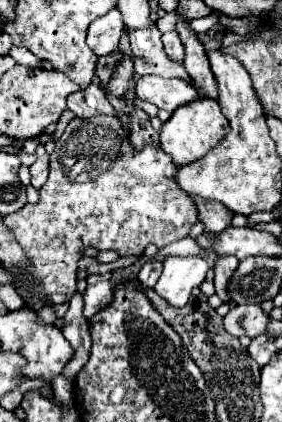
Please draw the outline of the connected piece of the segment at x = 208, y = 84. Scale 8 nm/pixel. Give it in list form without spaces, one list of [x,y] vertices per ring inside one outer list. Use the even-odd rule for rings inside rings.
[[[179,21],[177,25],[177,33],[185,45],[185,61],[183,67],[187,69],[189,77],[193,79],[193,85],[197,87],[197,91],[201,93],[201,97],[207,99],[217,99],[217,81],[213,77],[213,71],[209,67],[207,55],[203,45],[197,39],[197,33],[191,31],[187,27],[187,21]]]

